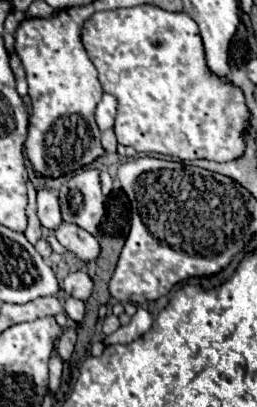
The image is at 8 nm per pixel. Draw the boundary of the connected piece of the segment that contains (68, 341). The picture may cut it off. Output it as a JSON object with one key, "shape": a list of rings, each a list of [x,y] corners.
{"shape":[[[68,328],[60,338],[58,338],[58,354],[60,358],[66,362],[70,360],[72,352],[74,352],[74,342],[76,342],[76,330]]]}

